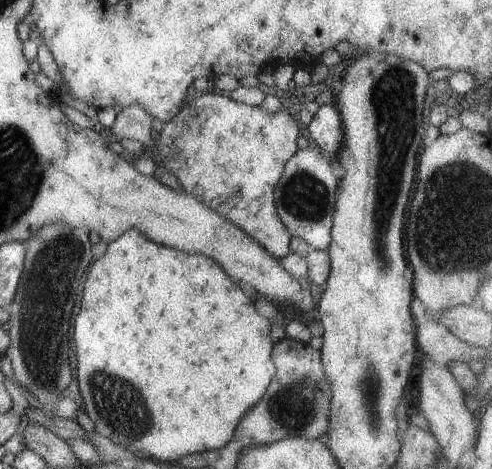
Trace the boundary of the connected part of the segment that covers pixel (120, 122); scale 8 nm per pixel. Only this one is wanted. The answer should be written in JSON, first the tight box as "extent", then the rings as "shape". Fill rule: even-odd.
{"extent":[107,104,154,148],"shape":[[[128,104],[116,115],[114,124],[107,129],[107,139],[120,140],[128,138],[142,142],[146,148],[154,146],[151,138],[151,121],[153,117],[138,104]]]}

